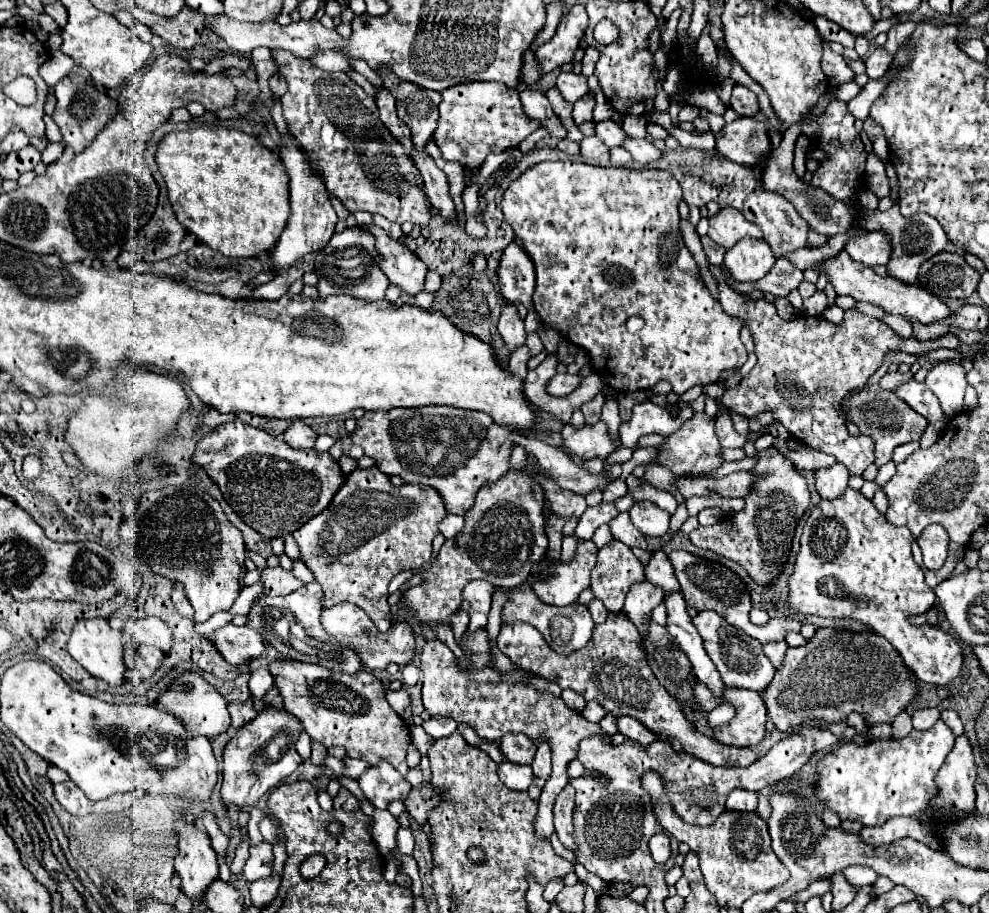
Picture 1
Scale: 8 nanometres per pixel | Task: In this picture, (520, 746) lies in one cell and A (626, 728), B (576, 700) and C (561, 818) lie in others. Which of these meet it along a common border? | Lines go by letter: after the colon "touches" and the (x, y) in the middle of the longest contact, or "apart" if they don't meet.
A: apart
B: apart
C: apart

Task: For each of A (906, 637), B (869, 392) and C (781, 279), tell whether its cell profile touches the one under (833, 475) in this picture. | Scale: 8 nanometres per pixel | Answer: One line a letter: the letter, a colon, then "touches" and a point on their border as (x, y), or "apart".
A: touches (836, 497)
B: apart
C: apart

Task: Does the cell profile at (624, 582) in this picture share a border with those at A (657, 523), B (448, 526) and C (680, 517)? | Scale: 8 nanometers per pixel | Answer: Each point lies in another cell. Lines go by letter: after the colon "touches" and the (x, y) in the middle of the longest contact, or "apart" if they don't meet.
A: apart
B: apart
C: apart

